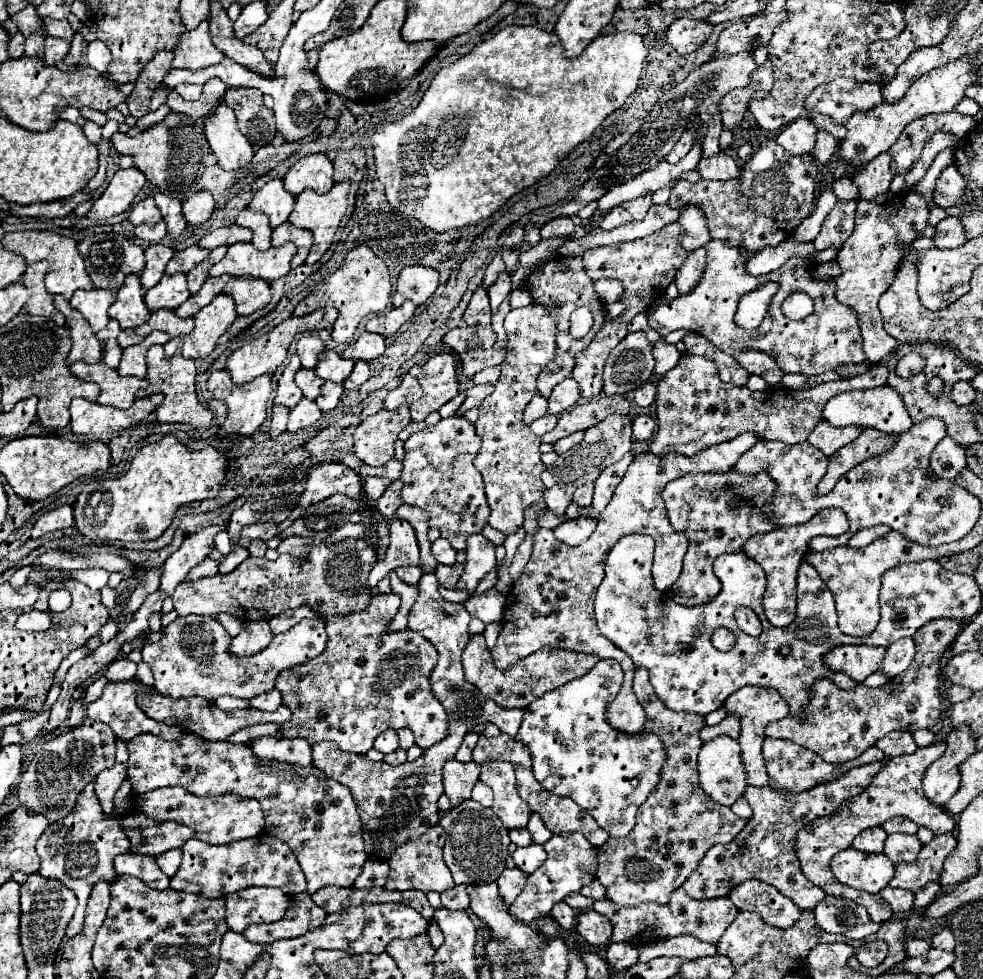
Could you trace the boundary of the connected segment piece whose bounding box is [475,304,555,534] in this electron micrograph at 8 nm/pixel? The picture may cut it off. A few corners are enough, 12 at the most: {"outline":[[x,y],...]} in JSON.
{"outline":[[511,310],[501,378],[479,406],[489,526],[513,534],[543,496],[523,424],[555,356],[555,316]]}

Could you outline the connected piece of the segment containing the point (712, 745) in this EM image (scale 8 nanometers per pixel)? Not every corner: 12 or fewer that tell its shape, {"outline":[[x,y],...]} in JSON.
{"outline":[[739,742],[703,744],[705,794],[731,806],[747,788]]}

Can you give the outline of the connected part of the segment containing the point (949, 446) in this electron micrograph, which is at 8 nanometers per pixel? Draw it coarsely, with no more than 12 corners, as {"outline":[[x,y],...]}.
{"outline":[[945,436],[931,454],[939,478],[965,468],[965,448]]}

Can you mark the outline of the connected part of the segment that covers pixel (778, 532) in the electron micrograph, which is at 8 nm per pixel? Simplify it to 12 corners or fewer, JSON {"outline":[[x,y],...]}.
{"outline":[[821,510],[797,526],[753,536],[743,552],[767,574],[763,610],[795,620],[797,568],[813,536],[839,536],[845,512]]}

